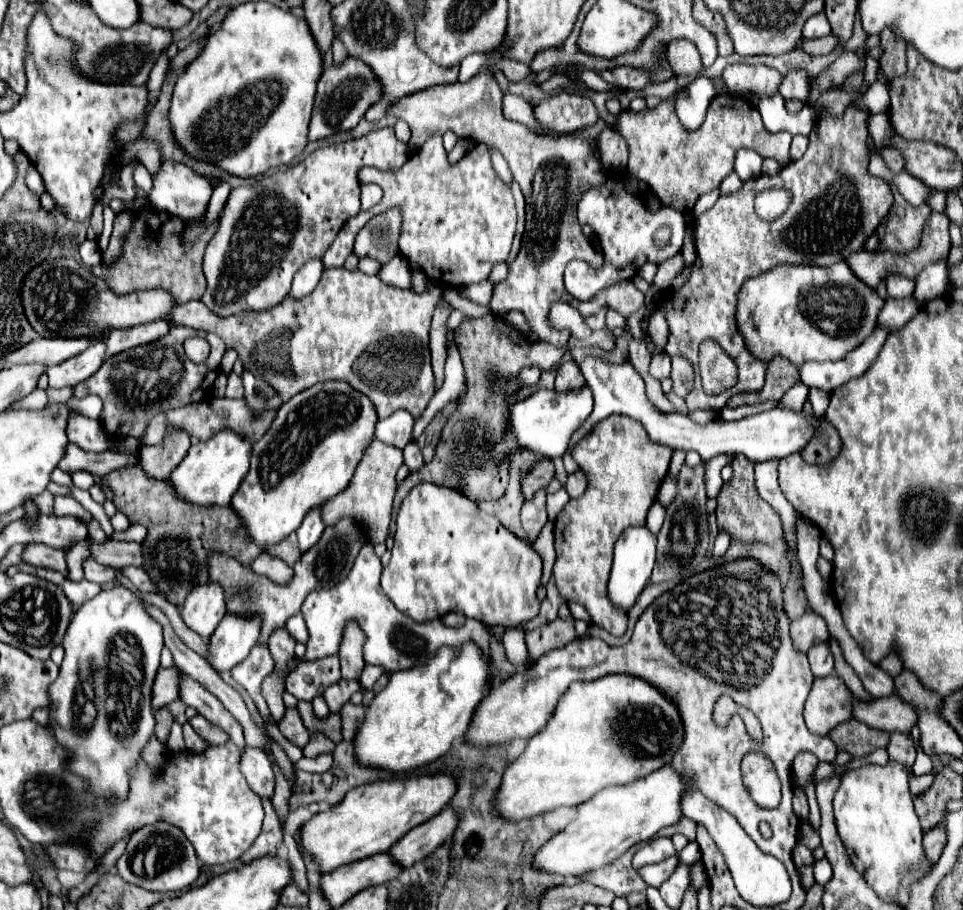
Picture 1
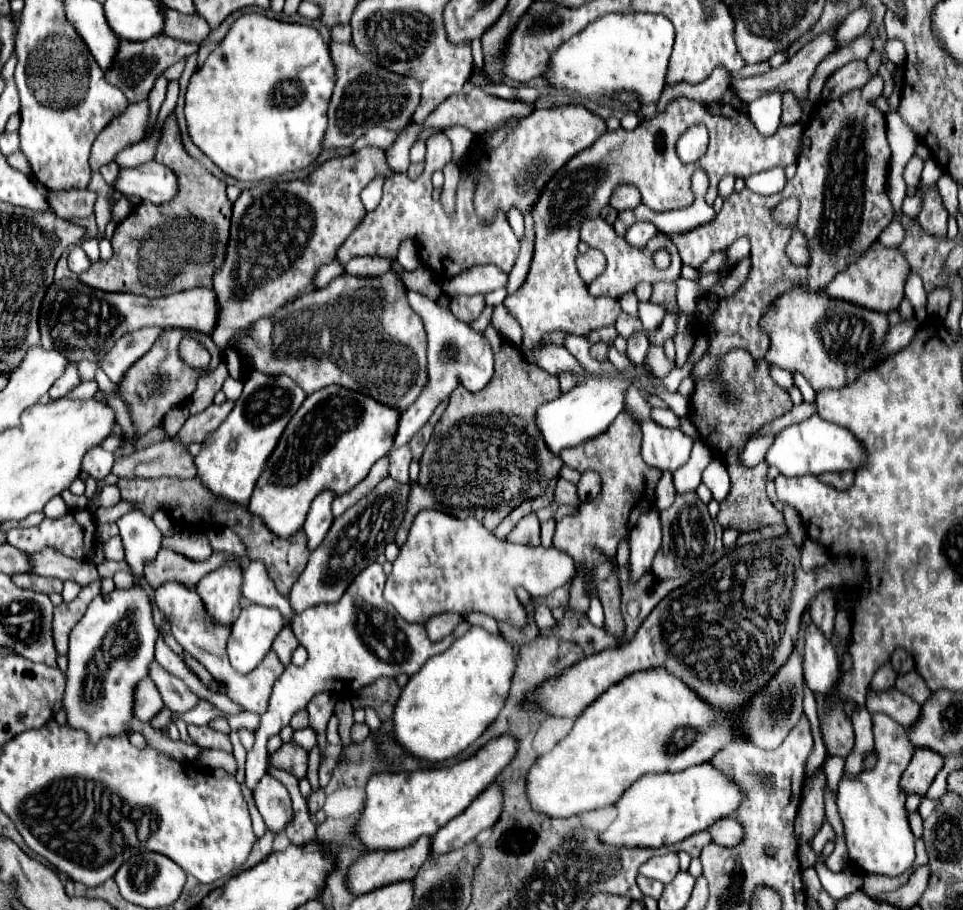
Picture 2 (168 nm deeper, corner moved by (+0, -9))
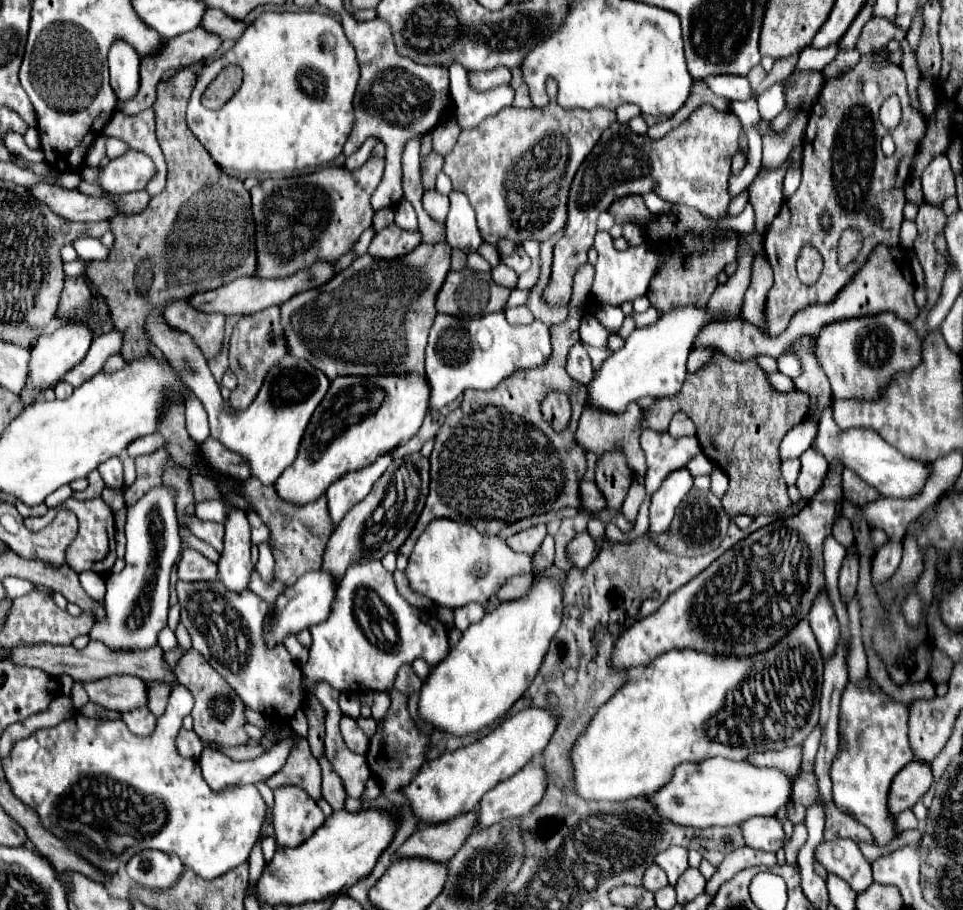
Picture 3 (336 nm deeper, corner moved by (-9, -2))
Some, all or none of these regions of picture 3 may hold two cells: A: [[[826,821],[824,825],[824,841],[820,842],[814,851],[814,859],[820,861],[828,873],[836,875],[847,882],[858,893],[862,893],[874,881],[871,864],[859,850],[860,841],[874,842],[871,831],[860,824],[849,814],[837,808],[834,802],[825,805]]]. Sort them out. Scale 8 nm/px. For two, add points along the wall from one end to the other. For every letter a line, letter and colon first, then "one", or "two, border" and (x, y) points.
A: two, border (824, 841), (843, 837), (850, 838), (857, 843)

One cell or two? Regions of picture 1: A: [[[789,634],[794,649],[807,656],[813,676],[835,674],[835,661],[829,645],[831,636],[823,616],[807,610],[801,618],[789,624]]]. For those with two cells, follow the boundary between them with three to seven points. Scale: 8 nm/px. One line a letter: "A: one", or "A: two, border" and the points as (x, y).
A: two, border (828, 642), (816, 643), (804, 654)

